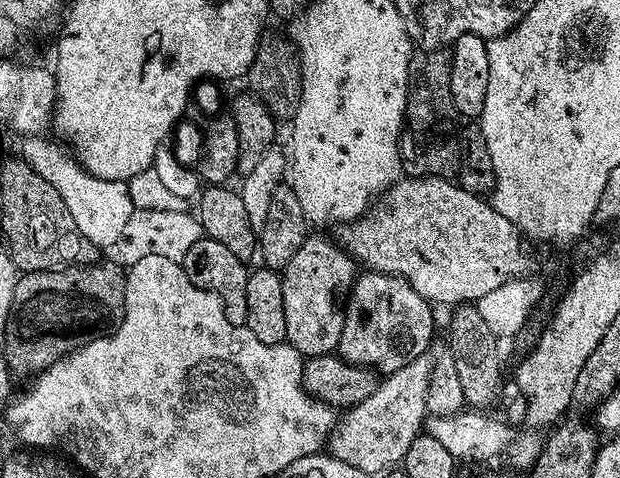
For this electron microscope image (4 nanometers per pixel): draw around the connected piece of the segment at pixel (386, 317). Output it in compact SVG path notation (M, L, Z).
M358 273L345 303L343 332L336 353L356 366L367 366L384 376L411 364L430 349L434 307L402 278L390 274Z

